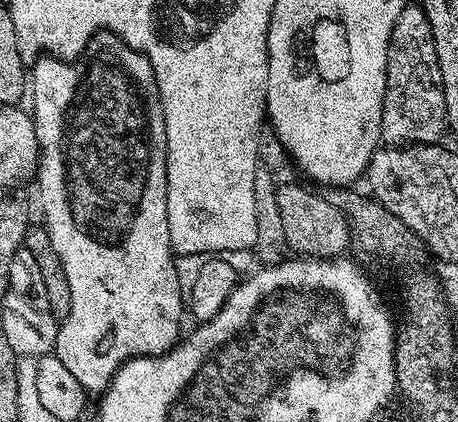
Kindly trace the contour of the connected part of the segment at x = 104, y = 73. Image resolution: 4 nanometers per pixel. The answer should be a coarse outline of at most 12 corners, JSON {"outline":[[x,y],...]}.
{"outline":[[145,54],[31,65],[35,182],[86,394],[182,340]]}

